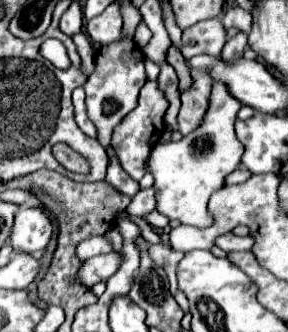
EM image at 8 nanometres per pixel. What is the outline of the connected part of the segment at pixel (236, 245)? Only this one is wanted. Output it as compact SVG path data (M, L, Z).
M228 232L228 234L216 238L216 246L220 246L224 252L232 252L232 250L250 250L250 248L252 248L252 238L250 238L250 236L240 238L240 236L234 236L234 234Z

